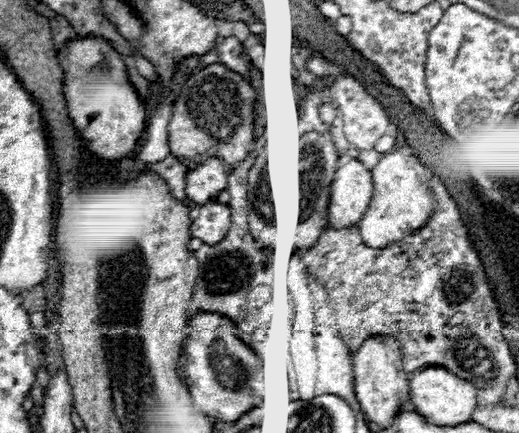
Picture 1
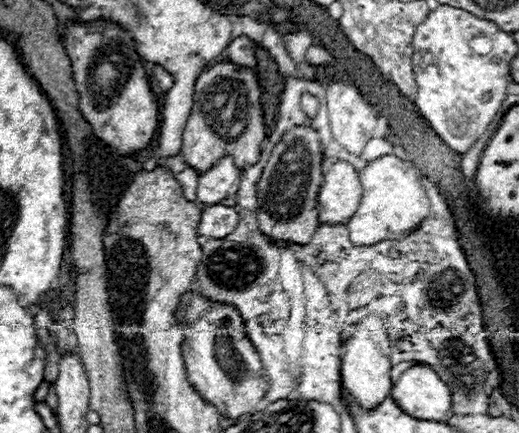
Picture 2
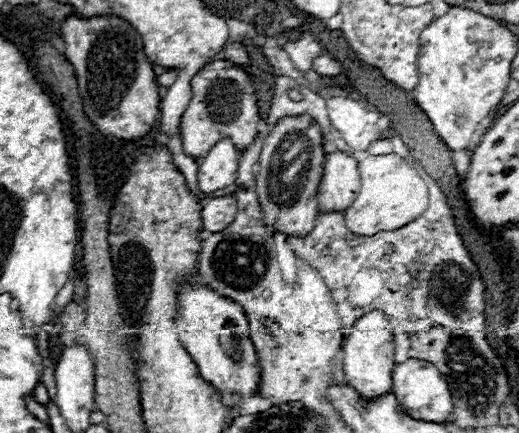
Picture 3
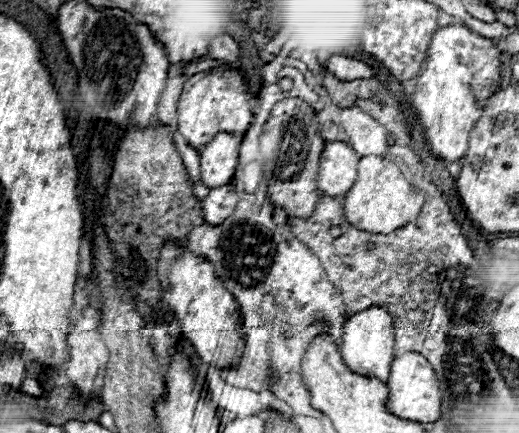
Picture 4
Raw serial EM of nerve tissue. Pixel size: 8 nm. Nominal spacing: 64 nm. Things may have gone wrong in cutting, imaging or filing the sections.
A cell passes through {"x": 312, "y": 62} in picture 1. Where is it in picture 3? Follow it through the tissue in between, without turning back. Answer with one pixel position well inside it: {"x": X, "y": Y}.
{"x": 324, "y": 65}

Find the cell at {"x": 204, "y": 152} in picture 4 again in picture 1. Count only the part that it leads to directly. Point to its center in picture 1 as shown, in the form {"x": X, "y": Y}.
{"x": 208, "y": 180}

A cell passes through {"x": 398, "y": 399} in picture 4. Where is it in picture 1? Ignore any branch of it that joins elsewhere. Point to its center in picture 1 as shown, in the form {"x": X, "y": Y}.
{"x": 447, "y": 401}

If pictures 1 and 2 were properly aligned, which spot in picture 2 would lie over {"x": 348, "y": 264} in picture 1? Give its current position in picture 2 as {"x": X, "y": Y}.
{"x": 341, "y": 266}

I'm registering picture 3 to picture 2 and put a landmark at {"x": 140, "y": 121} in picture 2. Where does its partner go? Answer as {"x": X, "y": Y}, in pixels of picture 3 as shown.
{"x": 139, "y": 117}

